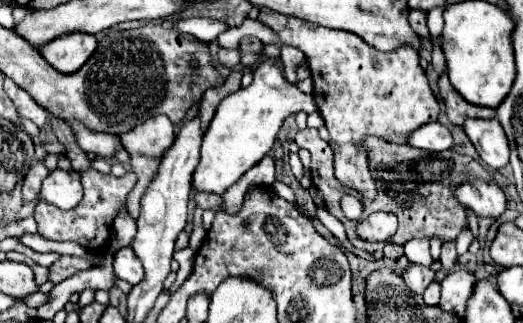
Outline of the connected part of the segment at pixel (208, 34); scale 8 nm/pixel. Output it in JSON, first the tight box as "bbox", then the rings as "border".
{"bbox":[174,17,228,43],"border":[[[192,17],[192,19],[180,19],[174,23],[176,29],[184,31],[184,33],[190,33],[194,35],[196,39],[208,43],[208,41],[214,41],[222,31],[228,29],[226,23],[222,21],[216,21],[216,19],[204,19],[204,17]]]}

